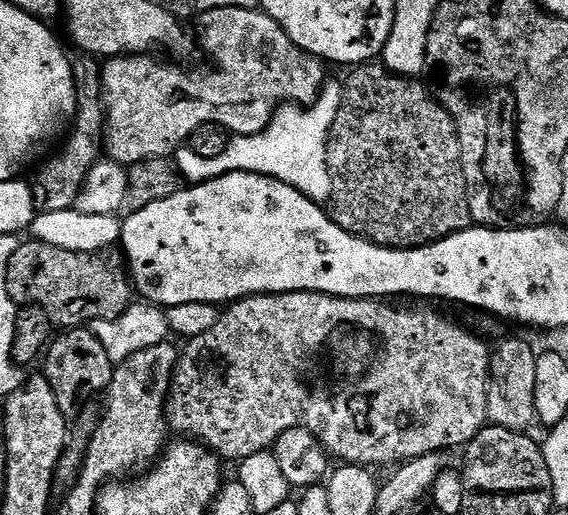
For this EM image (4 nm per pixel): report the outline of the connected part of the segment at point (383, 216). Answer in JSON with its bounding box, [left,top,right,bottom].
[327,68,472,249]

